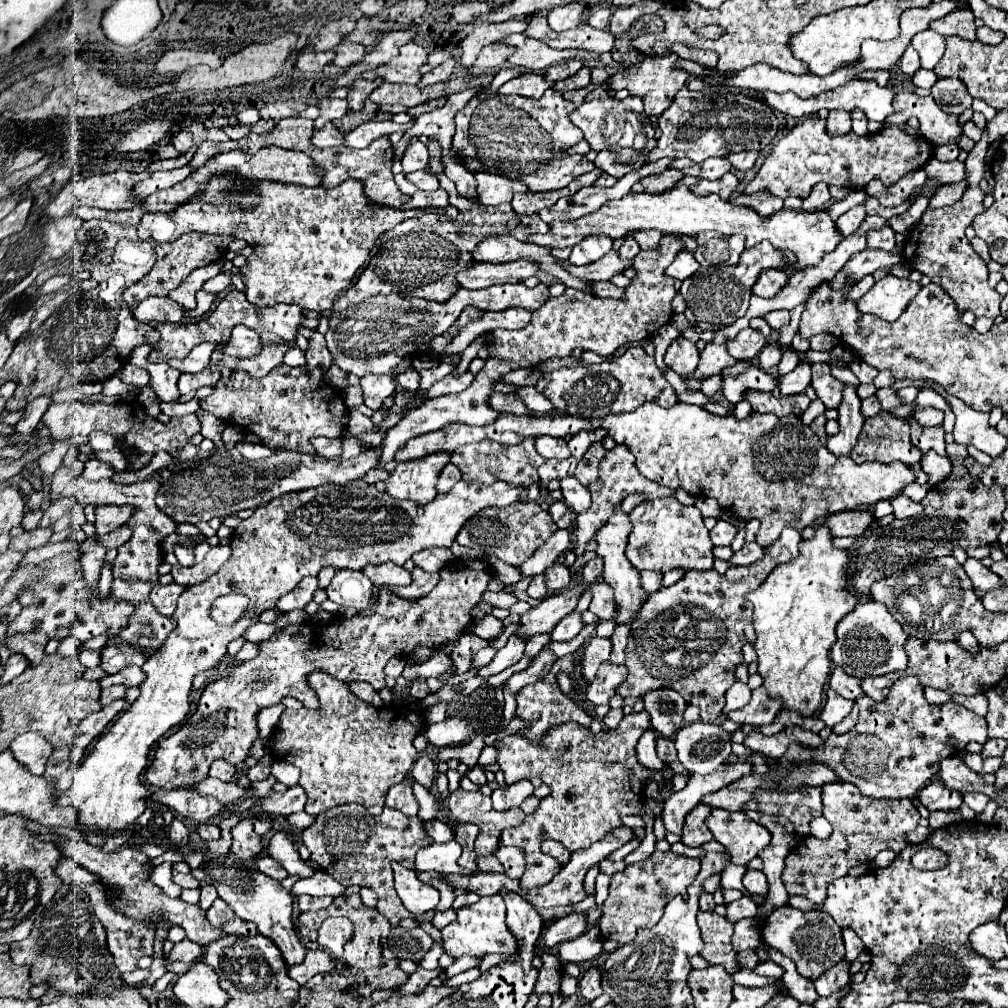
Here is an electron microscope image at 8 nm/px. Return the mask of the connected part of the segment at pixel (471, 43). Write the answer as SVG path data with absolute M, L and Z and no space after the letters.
M509 19L505 23L475 23L475 29L463 39L461 49L461 63L463 67L471 67L477 59L477 53L495 41L501 41L503 37L511 35L511 33L523 33L527 29L527 21L523 19Z

